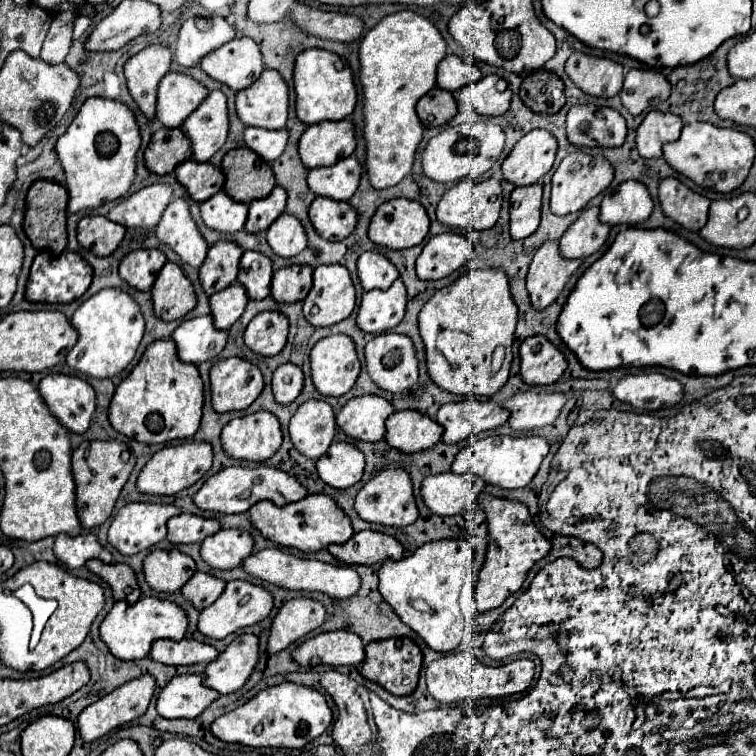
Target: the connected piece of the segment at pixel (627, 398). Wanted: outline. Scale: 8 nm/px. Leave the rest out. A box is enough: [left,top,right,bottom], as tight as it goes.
[614,373,682,411]

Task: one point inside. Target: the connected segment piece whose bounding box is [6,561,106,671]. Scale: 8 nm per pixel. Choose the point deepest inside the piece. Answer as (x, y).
(80, 601)

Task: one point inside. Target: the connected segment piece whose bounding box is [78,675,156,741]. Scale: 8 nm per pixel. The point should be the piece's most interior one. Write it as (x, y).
(129, 701)

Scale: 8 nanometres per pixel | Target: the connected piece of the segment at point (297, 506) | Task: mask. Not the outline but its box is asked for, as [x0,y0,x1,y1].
[250,493,354,553]

